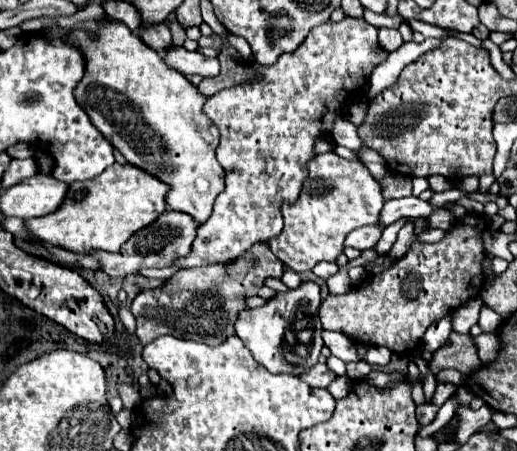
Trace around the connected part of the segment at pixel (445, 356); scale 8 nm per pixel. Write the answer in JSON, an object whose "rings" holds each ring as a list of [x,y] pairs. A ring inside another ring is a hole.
{"rings":[[[450,333],[448,341],[444,347],[440,347],[438,351],[434,351],[432,361],[428,361],[428,367],[434,375],[438,375],[438,371],[442,369],[456,369],[462,375],[476,371],[484,365],[478,359],[477,349],[472,343],[472,335],[458,335],[458,333]]]}

